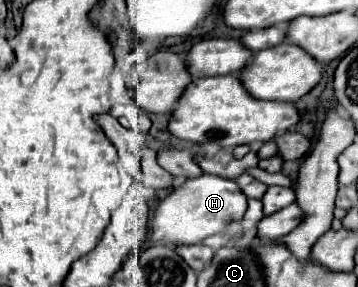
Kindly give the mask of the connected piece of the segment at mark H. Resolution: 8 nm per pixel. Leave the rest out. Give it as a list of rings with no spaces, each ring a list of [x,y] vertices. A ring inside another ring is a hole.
[[[203,173],[195,179],[187,179],[183,185],[173,189],[155,209],[151,221],[151,241],[169,247],[201,243],[205,237],[225,231],[227,225],[239,221],[247,209],[247,197],[241,193],[237,181],[223,179],[219,175]]]

